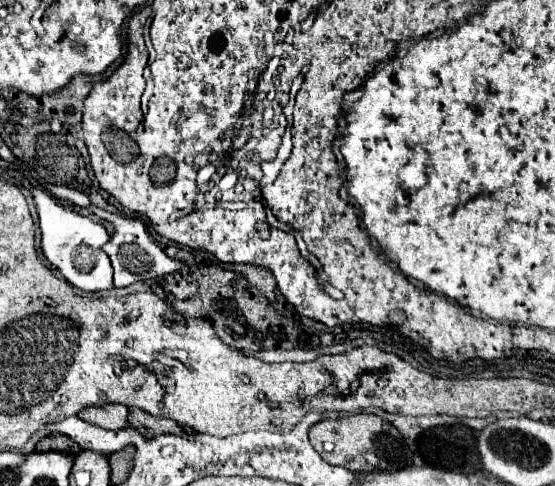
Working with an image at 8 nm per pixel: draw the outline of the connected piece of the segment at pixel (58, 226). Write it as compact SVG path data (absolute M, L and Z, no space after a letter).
M33 187L31 192L37 205L39 226L41 226L41 250L47 262L53 264L71 286L83 292L99 292L113 288L111 262L107 254L101 252L101 246L109 240L107 230L99 222L93 222L89 216L65 210L57 199L49 194L45 194L45 200L35 200L43 198L45 191Z

